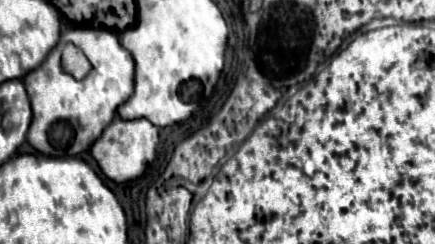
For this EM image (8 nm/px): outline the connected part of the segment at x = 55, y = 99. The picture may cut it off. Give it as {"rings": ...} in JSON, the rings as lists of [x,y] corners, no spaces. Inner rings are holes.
{"rings":[[[68,28],[48,58],[34,72],[24,76],[24,84],[32,102],[28,142],[46,156],[78,156],[98,140],[102,130],[116,116],[118,104],[128,100],[130,92],[134,92],[134,60],[130,60],[130,52],[122,48],[118,36],[110,30]],[[66,42],[74,42],[92,64],[92,70],[82,80],[76,80],[62,68],[62,48]]]}

